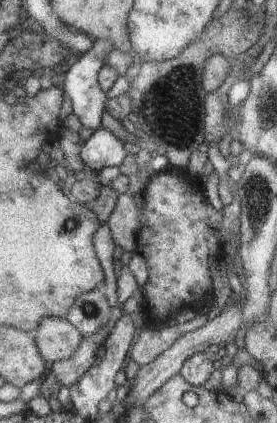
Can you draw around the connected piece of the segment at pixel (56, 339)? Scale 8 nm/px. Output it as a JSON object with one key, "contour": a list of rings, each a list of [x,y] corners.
{"contour":[[[46,317],[37,330],[37,344],[50,367],[57,361],[69,360],[76,356],[79,348],[84,344],[84,334],[68,317]]]}

